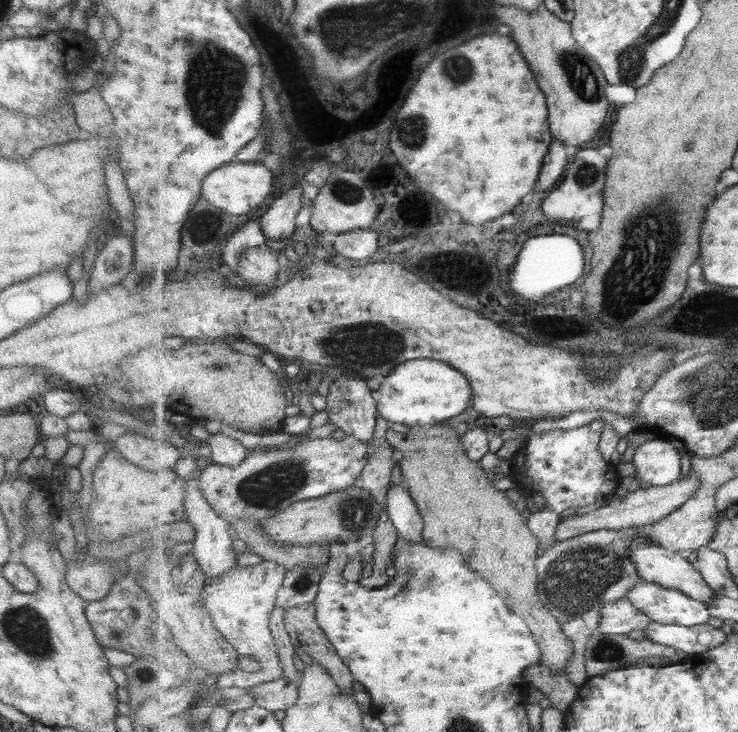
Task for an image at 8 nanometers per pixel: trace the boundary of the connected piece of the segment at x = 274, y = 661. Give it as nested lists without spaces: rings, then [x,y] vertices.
[[[267,559],[246,567],[237,565],[219,578],[212,581],[207,578],[202,594],[204,608],[212,616],[219,632],[242,656],[252,658],[260,665],[261,674],[251,676],[253,682],[259,680],[264,684],[284,678],[282,656],[271,630],[270,620],[277,607],[278,592],[283,586],[287,571],[283,565]]]

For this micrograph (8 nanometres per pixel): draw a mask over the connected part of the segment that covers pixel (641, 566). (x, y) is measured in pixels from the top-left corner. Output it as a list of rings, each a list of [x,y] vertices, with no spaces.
[[[637,537],[630,544],[630,557],[643,581],[661,585],[666,589],[682,590],[692,599],[701,602],[708,603],[714,597],[715,592],[704,580],[702,572],[697,569],[695,564],[687,560],[687,556],[683,552],[663,548],[661,545],[654,543],[652,538],[650,541],[643,537]]]

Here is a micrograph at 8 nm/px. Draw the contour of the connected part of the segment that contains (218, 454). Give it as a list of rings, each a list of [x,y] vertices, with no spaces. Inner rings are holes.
[[[222,433],[209,434],[206,441],[212,452],[210,462],[217,464],[238,466],[251,451],[240,440],[230,438]]]

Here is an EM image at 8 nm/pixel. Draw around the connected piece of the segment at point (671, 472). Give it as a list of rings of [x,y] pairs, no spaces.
[[[665,439],[650,440],[635,453],[632,464],[637,479],[652,486],[667,486],[681,480],[681,452]]]

